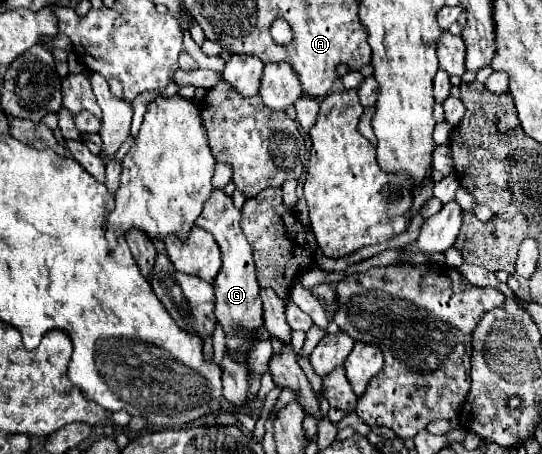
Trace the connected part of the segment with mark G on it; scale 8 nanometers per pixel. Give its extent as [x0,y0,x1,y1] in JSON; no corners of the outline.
[196,190,262,358]

